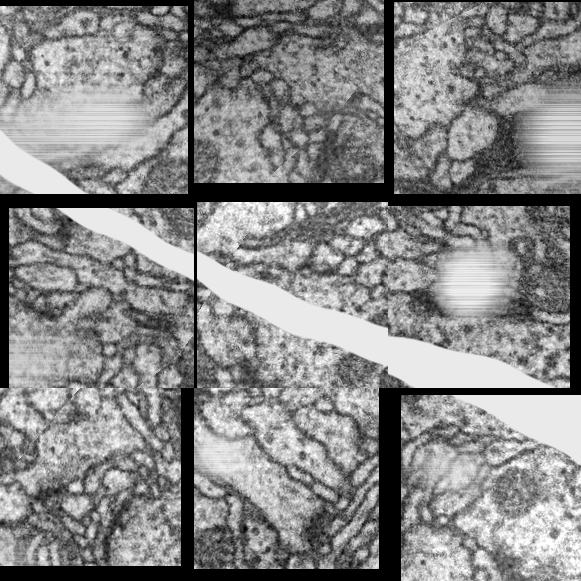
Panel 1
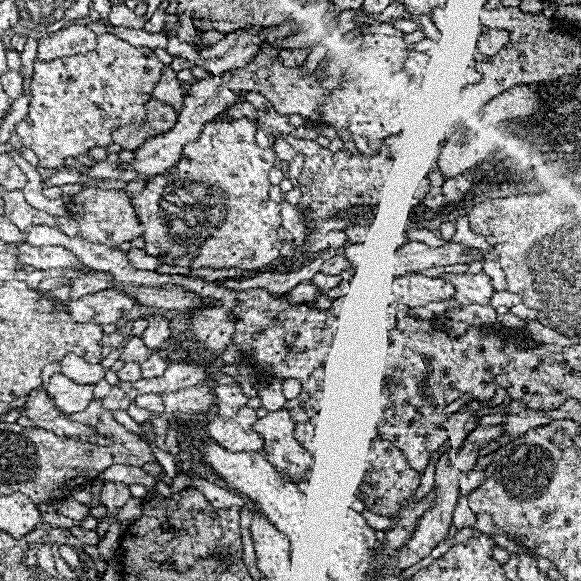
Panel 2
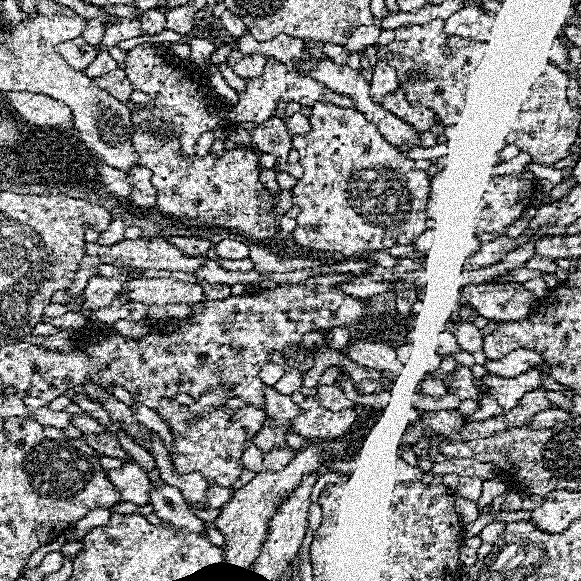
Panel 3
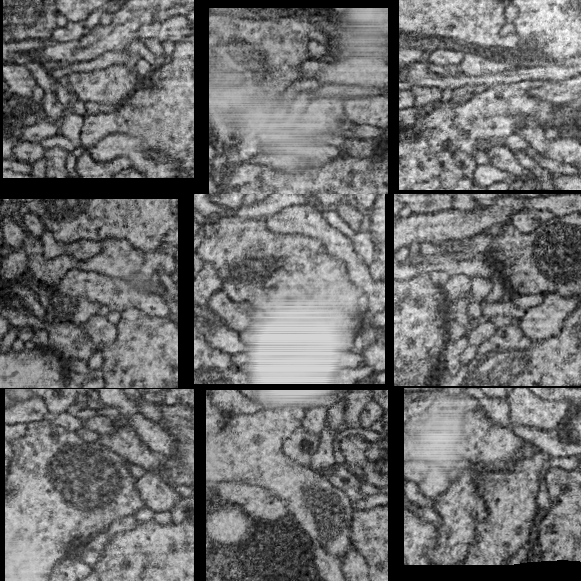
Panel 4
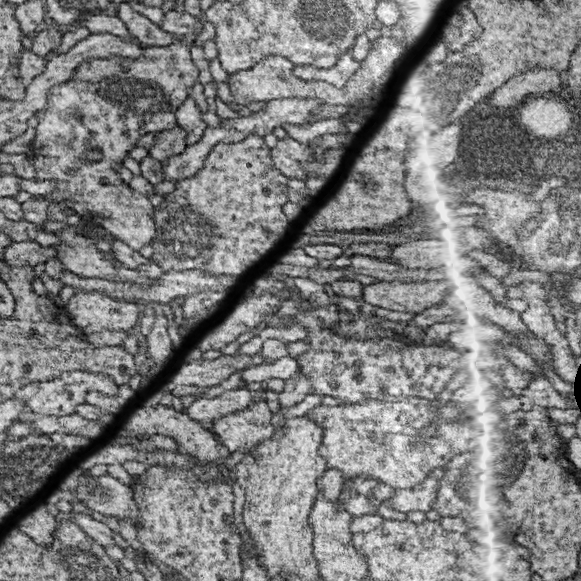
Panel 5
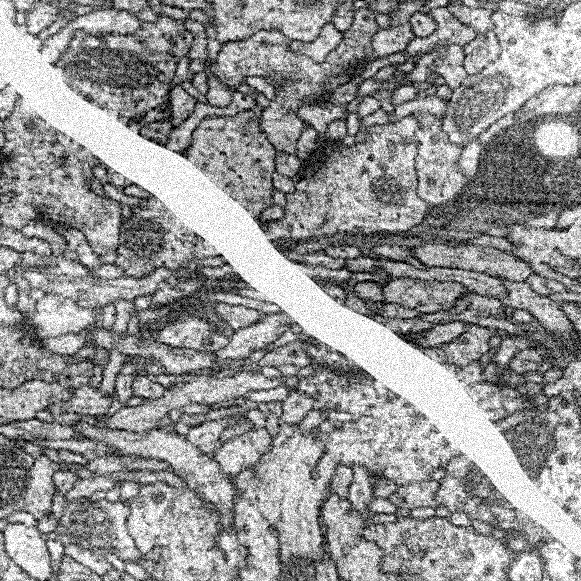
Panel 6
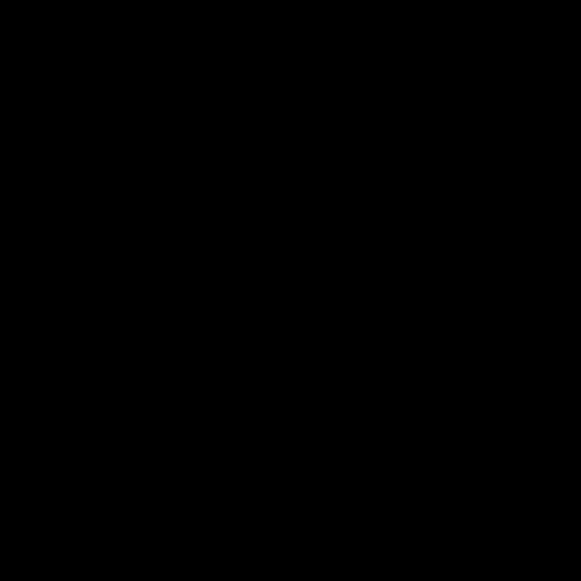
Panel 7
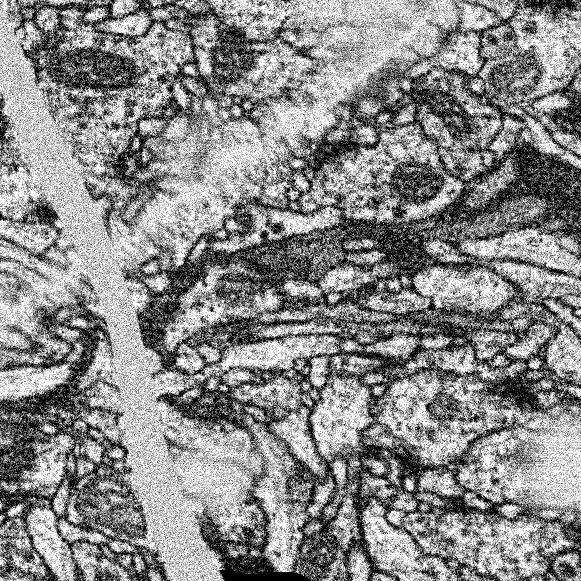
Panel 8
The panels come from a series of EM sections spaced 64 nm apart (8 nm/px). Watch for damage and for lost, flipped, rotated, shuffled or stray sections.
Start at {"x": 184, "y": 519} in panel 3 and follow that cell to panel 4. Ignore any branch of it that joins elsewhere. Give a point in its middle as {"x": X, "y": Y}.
{"x": 186, "y": 510}

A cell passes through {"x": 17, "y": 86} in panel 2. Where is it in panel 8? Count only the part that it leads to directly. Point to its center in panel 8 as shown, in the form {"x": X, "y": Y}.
{"x": 29, "y": 37}

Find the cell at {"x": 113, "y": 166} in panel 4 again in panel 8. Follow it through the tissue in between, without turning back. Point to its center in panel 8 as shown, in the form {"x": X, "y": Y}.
{"x": 104, "y": 365}

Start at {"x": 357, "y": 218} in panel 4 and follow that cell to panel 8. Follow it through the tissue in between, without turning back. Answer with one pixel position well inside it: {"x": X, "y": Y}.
{"x": 47, "y": 20}

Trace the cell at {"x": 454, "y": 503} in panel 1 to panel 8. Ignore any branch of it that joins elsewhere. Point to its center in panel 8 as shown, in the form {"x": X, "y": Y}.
{"x": 440, "y": 480}

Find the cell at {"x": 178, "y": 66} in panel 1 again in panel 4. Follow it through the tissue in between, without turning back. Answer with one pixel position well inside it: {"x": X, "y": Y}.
{"x": 203, "y": 285}

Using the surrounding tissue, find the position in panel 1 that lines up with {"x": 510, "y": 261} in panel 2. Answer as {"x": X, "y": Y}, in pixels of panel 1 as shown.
{"x": 500, "y": 250}

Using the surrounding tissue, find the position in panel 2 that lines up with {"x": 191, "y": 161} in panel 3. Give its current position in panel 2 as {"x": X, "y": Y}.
{"x": 362, "y": 152}

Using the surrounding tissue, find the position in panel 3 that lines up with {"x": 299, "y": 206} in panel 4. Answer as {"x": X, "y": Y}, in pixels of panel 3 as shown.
{"x": 470, "y": 9}

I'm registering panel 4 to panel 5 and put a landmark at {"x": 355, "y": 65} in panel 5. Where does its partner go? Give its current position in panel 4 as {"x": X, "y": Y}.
{"x": 36, "y": 238}

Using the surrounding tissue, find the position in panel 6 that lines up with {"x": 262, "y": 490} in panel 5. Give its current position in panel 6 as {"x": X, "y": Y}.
{"x": 253, "y": 507}

